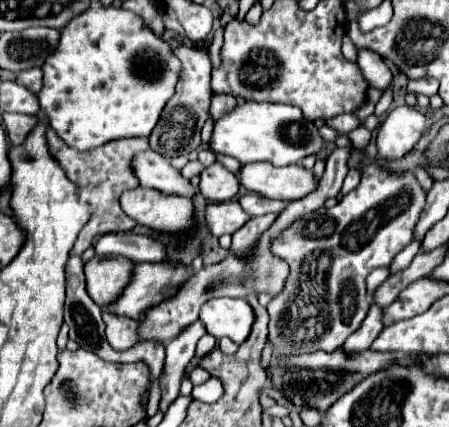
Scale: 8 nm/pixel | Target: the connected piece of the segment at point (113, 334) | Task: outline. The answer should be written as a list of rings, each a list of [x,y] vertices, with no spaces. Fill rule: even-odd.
[[[108,308],[102,310],[102,318],[106,324],[106,338],[114,350],[128,350],[130,346],[140,342],[136,338],[136,320],[114,314]]]

